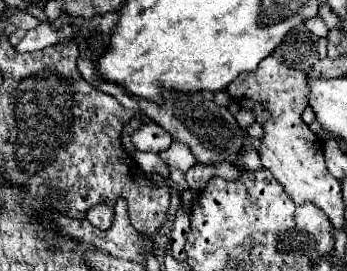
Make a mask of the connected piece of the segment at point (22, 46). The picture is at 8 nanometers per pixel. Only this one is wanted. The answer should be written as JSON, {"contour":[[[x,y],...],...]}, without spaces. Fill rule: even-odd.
{"contour":[[[42,22],[42,26],[38,26],[36,30],[28,30],[26,36],[18,42],[16,50],[18,52],[34,52],[34,50],[42,50],[46,46],[54,46],[58,42],[70,40],[76,36],[76,28],[74,26],[64,26],[60,32],[52,30],[50,24]]]}

